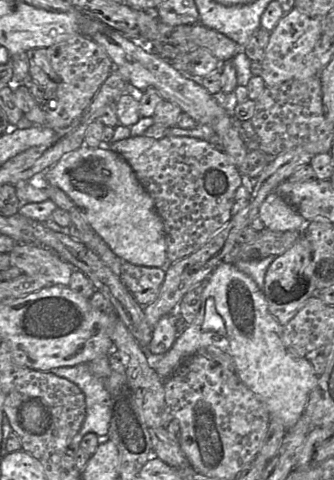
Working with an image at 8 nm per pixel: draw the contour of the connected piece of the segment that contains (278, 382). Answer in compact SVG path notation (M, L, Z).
M223 262L205 281L202 305L195 321L183 327L167 353L152 359L153 366L159 377L165 381L191 356L198 354L201 349L214 346L231 357L240 380L265 404L271 419L280 421L288 430L303 416L309 394L317 385L318 376L313 371L310 359L297 356L286 348L283 330L284 326L270 313L264 292L256 282L239 271L235 264Z

